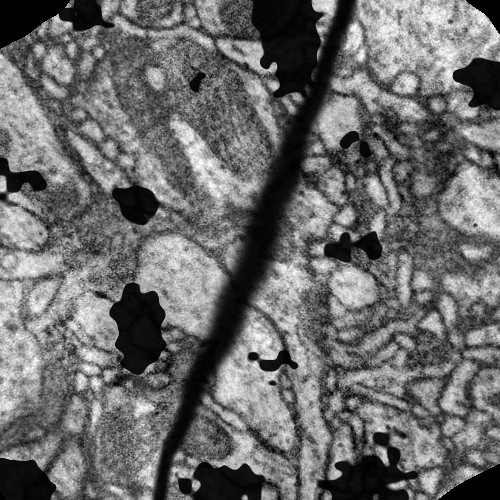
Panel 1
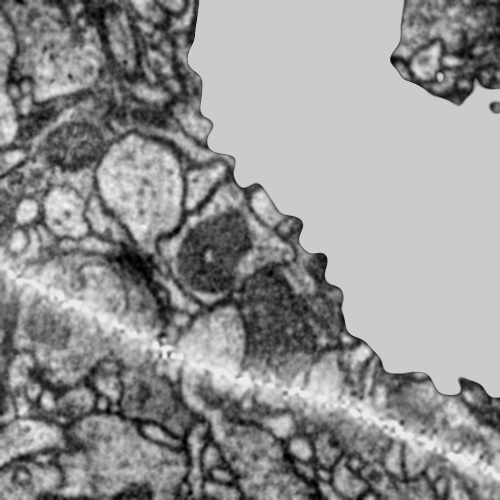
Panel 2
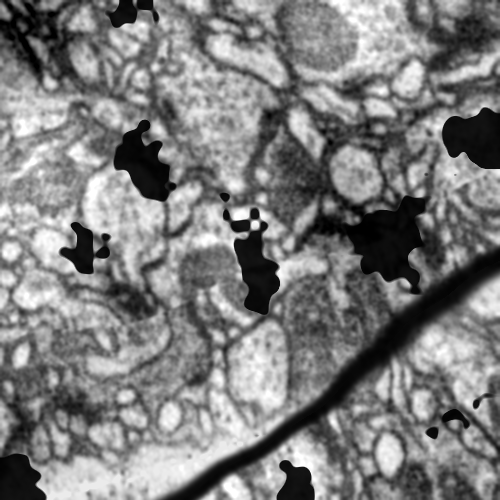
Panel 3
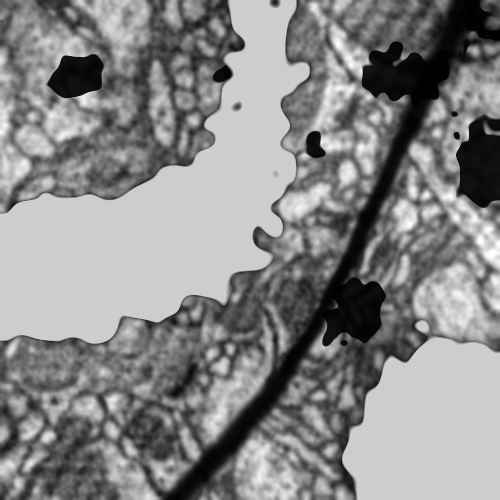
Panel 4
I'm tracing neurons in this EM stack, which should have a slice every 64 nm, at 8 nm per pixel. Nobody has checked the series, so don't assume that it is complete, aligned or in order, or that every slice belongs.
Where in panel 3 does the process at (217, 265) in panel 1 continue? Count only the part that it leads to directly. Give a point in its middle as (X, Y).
(124, 205)

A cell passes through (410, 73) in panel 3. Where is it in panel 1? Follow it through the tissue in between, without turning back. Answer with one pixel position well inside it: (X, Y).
(322, 7)

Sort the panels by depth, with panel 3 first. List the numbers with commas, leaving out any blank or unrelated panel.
3, 2, 4, 1

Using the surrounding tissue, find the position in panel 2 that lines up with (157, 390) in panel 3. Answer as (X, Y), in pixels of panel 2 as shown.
(133, 364)

